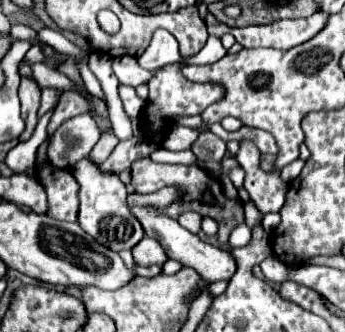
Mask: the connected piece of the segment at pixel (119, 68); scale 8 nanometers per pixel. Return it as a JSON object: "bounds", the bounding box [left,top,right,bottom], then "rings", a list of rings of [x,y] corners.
{"bounds":[113,56,157,86],"rings":[[[121,56],[121,58],[115,58],[113,60],[113,72],[117,76],[117,80],[121,84],[127,84],[127,86],[139,86],[139,84],[147,84],[157,70],[149,72],[149,70],[143,70],[133,56]]]}

